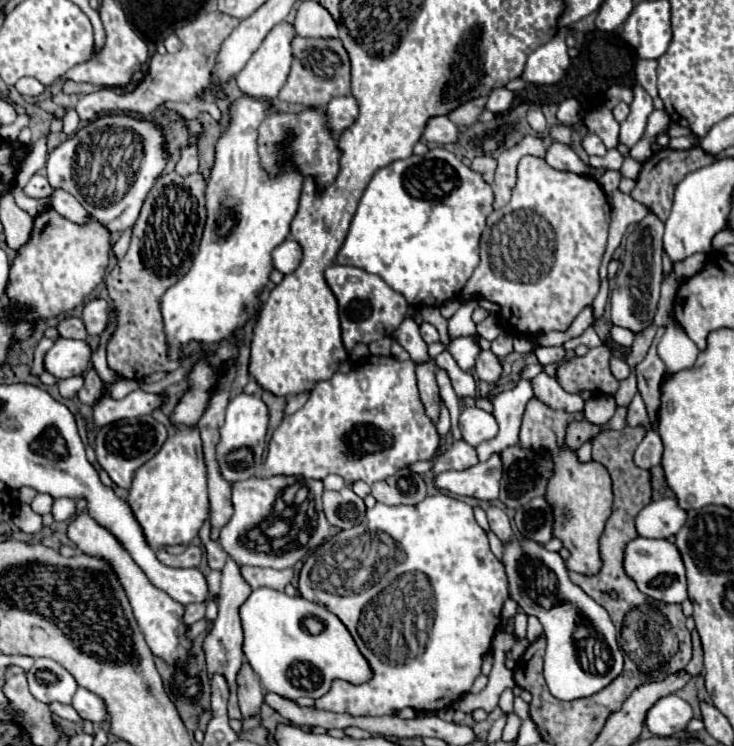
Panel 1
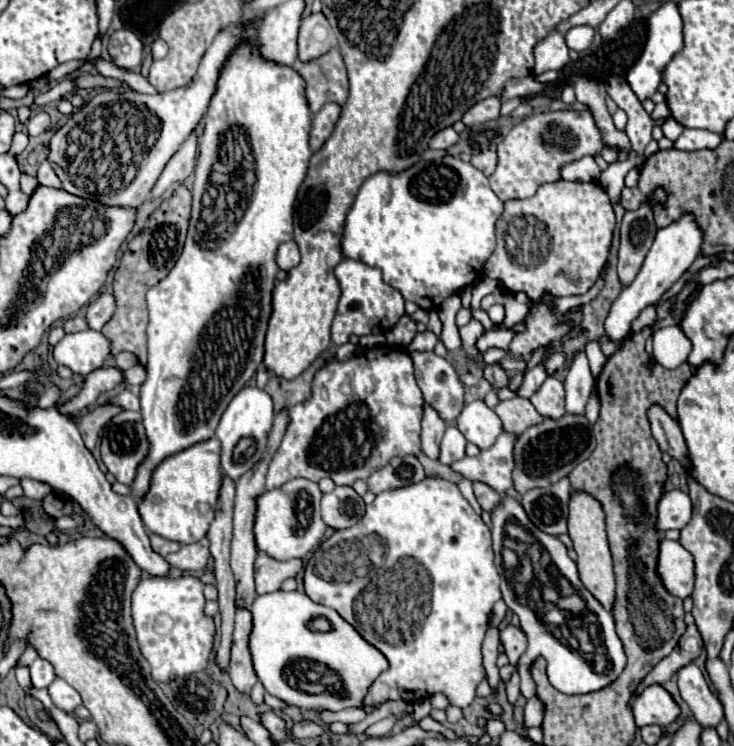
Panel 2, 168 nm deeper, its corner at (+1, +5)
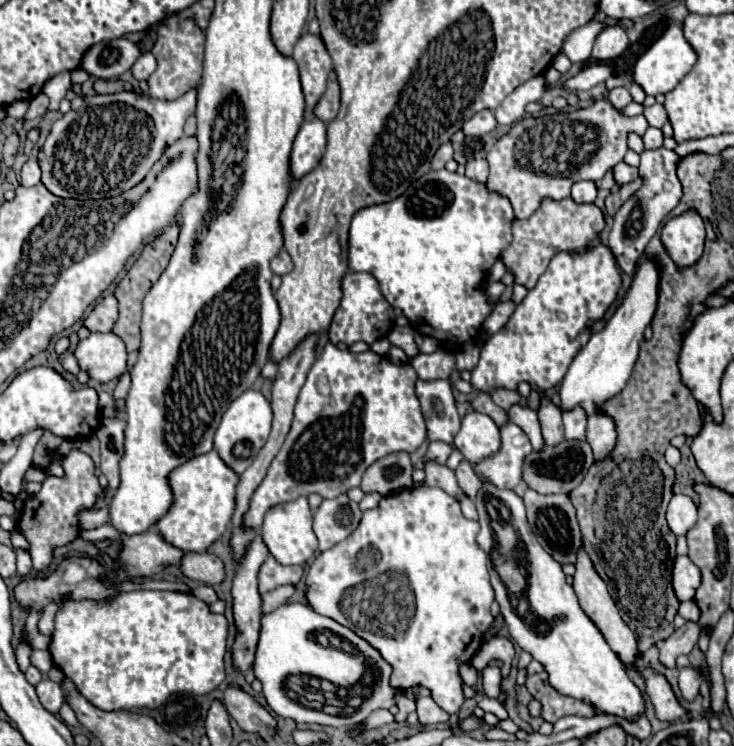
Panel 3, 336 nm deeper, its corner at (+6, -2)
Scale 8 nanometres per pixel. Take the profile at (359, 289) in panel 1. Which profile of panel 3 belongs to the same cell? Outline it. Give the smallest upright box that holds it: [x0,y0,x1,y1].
[328,271,394,345]

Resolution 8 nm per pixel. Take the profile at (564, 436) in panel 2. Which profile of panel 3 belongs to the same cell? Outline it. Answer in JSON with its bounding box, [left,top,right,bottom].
[522,439,594,493]

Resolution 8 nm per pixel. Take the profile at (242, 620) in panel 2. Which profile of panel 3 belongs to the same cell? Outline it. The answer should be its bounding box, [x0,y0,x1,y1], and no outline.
[232,535,268,675]

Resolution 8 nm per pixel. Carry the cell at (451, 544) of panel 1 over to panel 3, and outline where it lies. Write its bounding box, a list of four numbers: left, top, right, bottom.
[306,487,494,715]

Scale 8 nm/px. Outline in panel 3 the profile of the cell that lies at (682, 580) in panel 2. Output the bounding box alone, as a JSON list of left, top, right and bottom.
[672,557,700,601]

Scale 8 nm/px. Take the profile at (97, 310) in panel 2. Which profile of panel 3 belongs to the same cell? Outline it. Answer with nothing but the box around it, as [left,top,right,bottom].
[84,295,118,333]

